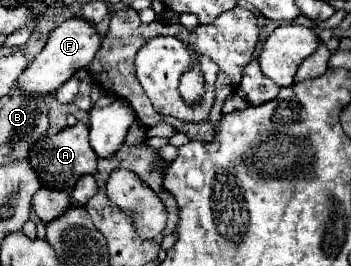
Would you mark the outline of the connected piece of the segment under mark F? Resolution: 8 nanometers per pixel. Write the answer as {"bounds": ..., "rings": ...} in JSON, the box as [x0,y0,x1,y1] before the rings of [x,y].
{"bounds":[17,17,101,95],"rings":[[[71,17],[65,23],[61,23],[55,31],[51,31],[47,45],[33,59],[33,63],[23,71],[17,85],[19,89],[31,93],[41,93],[41,95],[55,93],[73,73],[87,67],[95,59],[99,49],[101,49],[101,35],[97,33],[97,27],[83,17]]]}

